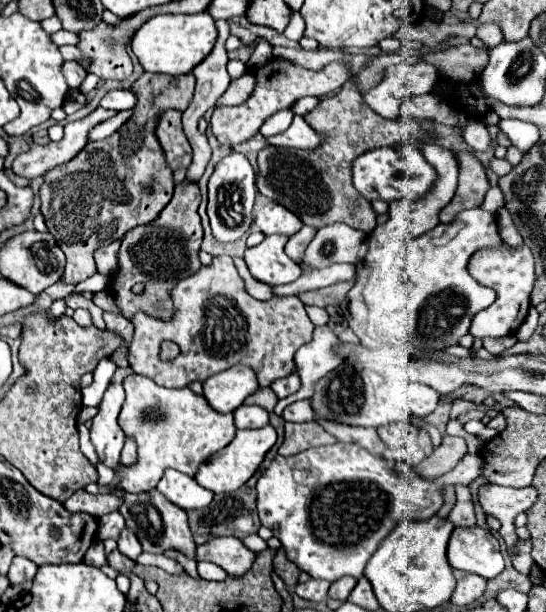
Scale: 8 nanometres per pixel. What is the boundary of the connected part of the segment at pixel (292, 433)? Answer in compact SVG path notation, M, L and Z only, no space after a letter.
M317 421L309 423L285 423L285 441L279 447L279 455L289 457L297 455L303 449L319 447L319 445L329 445L335 443L337 439L329 435Z

